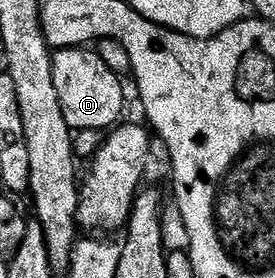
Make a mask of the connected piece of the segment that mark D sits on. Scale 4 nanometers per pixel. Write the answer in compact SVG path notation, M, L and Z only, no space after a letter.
M57 49L52 56L52 71L54 72L54 88L58 88L58 100L62 104L66 124L74 132L84 129L98 129L104 132L115 127L121 121L120 113L124 110L124 86L120 83L123 82L121 75L106 68L106 64L100 59L99 53L95 49Z

